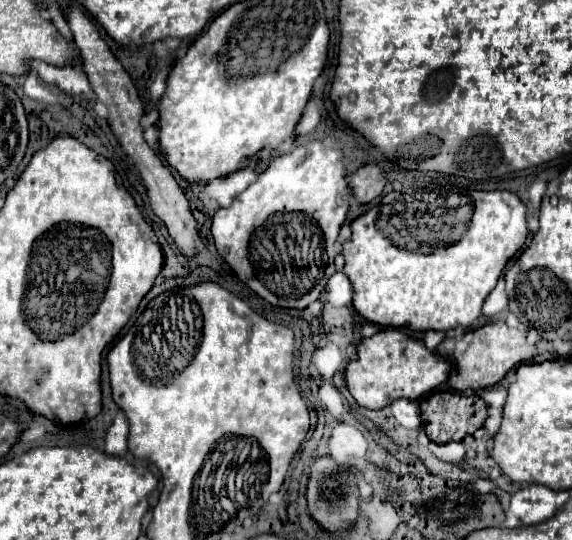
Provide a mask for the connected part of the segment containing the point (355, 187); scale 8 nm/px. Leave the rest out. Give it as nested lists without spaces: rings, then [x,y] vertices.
[[[364,165],[356,173],[350,175],[350,187],[354,197],[360,203],[370,203],[374,197],[378,197],[388,183],[388,175],[378,165]]]

